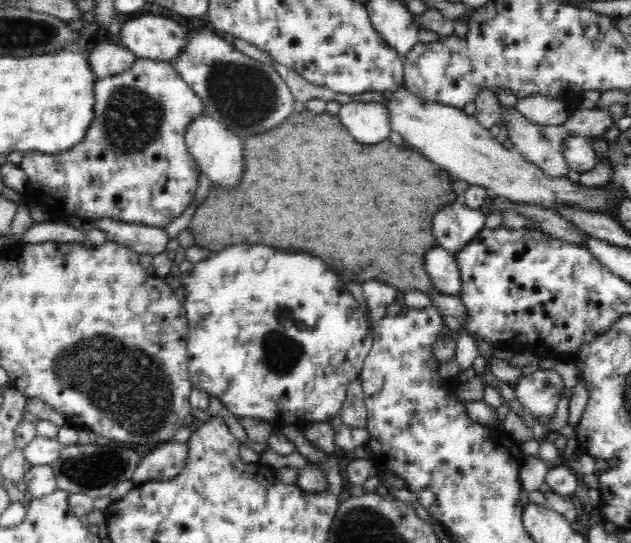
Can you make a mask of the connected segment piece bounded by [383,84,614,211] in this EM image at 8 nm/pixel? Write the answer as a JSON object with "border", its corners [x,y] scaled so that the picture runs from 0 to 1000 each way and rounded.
{"border":[[[643,158],[620,168],[609,184],[620,241],[639,254],[642,269],[653,269],[675,295],[712,319],[719,330],[739,331],[751,343],[767,343],[778,361],[797,363],[811,372],[842,372],[849,379],[872,385],[875,376],[908,376],[940,387],[960,387],[973,376],[970,361],[927,344],[918,335],[906,337],[899,326],[875,328],[856,309],[835,298],[805,267],[786,260],[770,236],[735,204],[688,188],[675,188]]]}

